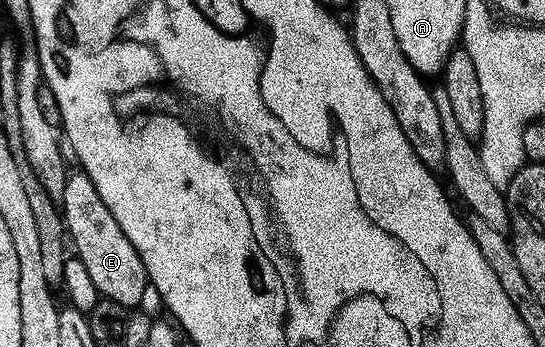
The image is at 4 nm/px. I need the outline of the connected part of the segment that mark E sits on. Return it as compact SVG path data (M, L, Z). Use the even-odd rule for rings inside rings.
M75 170L67 175L60 209L69 243L73 251L74 248L78 251L75 252L76 259L84 262L99 297L119 303L129 310L137 309L142 303L148 283L144 262L140 254L136 254L136 246L128 242L128 234L120 230L120 222L112 218L112 210L104 206L104 198L96 194L96 186L92 186L92 178L88 178L86 172Z

